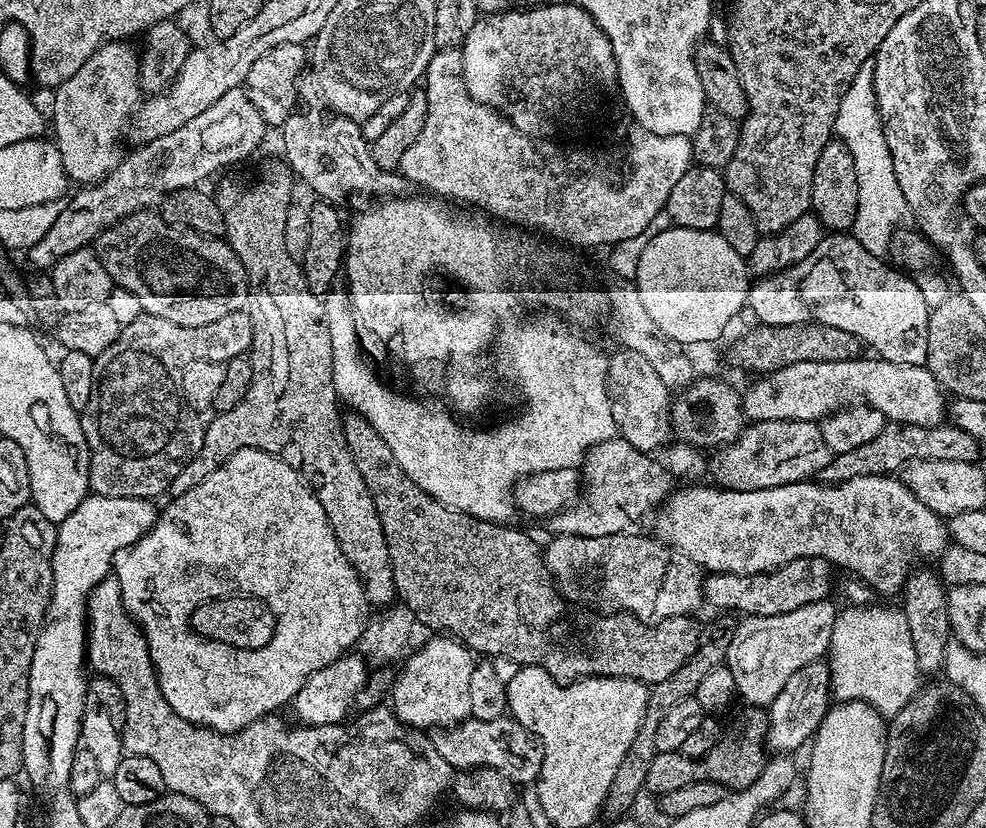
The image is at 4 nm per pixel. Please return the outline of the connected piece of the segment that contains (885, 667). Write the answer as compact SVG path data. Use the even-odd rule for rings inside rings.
M848 606L837 615L832 627L832 641L826 653L826 663L832 673L831 695L837 701L865 700L882 714L895 714L906 707L922 684L922 673L910 636L910 626L903 611L877 606Z

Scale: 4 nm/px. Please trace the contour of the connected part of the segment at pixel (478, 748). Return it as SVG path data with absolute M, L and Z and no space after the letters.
M502 715L498 719L488 720L479 720L472 716L463 721L456 731L451 734L441 735L444 737L440 741L437 739L434 744L434 747L442 754L442 758L446 758L446 762L454 770L491 770L501 772L506 774L506 778L510 778L512 783L517 786L523 786L523 784L532 786L539 780L544 749L541 748L540 741L526 730L526 726L522 726L511 716Z

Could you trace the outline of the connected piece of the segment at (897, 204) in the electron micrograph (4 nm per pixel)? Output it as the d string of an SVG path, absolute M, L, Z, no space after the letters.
M865 66L854 77L844 97L840 99L840 109L836 115L834 129L838 139L854 154L858 174L858 214L854 225L857 240L878 257L894 244L900 223L909 215L906 198L902 198L902 186L898 186L898 174L894 174L894 162L884 137L884 123L876 105L876 95L872 89L872 69Z

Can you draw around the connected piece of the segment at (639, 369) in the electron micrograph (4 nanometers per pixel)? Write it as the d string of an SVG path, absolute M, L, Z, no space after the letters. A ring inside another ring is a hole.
M620 348L608 356L608 382L612 397L612 413L619 439L630 442L638 450L649 454L663 446L672 435L672 401L670 390L658 378L654 366L638 354L638 350Z

